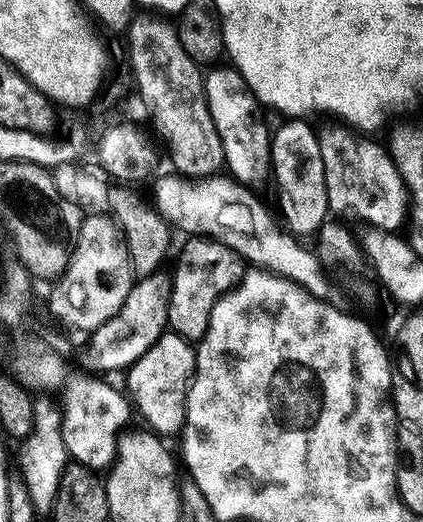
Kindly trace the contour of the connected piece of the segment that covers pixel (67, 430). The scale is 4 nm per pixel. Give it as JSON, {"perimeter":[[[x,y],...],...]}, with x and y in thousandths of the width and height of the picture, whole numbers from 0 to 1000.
{"perimeter":[[[199,713],[154,724],[151,745],[142,751],[137,810],[151,864],[177,887],[201,889],[220,900],[262,891],[274,872],[279,830],[305,814],[307,766],[286,745],[284,751],[270,738],[227,720],[206,720]]]}

